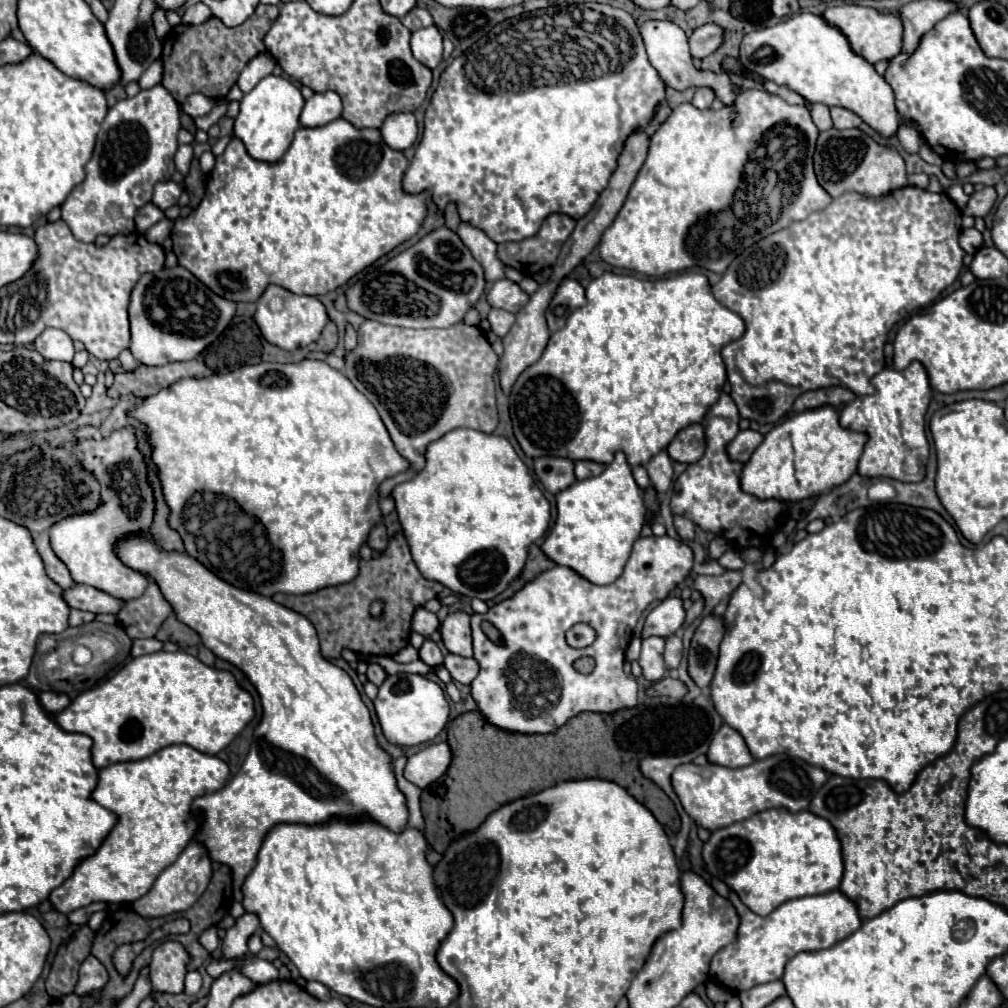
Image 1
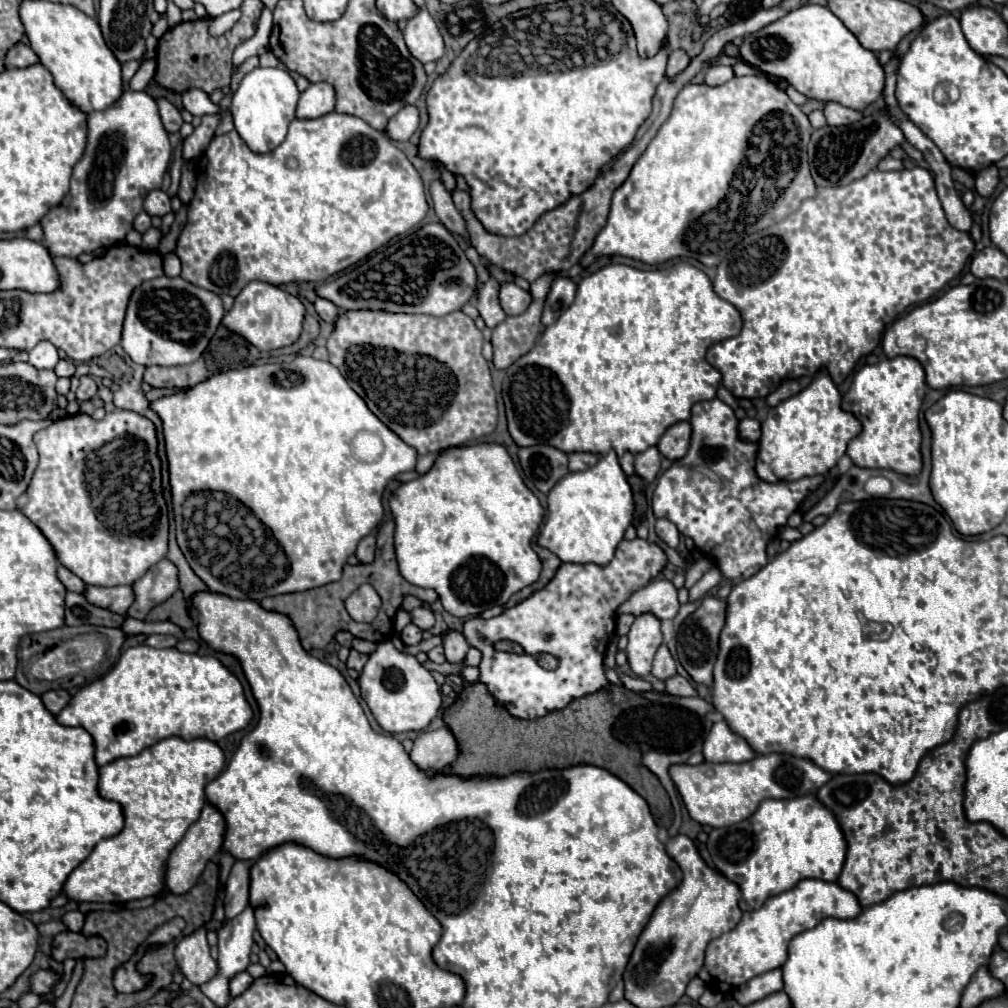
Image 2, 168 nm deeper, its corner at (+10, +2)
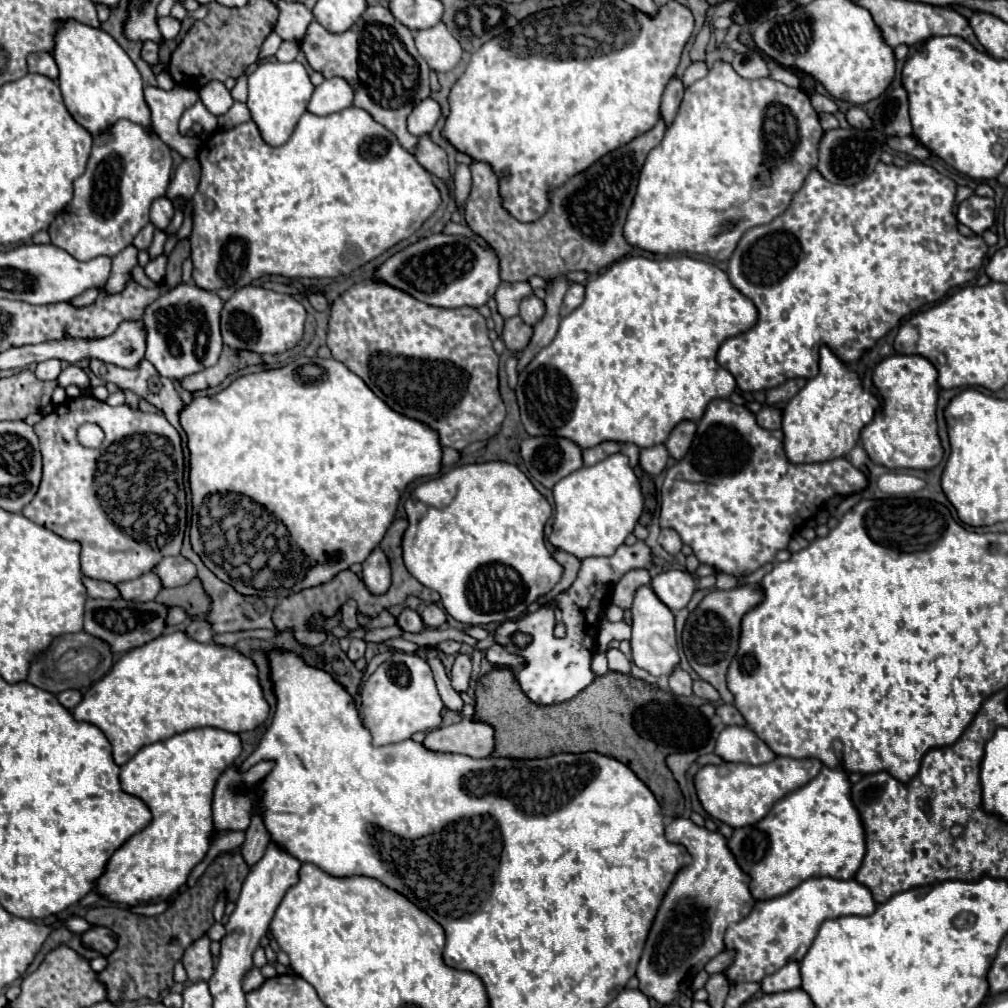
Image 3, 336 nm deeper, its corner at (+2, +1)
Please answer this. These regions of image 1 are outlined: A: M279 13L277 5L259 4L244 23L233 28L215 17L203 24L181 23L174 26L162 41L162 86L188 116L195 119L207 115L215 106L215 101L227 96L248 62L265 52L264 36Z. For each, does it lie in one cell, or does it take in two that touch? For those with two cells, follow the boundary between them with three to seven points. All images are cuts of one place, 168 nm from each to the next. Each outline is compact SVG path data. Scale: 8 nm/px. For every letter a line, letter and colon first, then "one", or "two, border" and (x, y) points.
A: two, border (215, 100), (199, 92), (194, 92), (180, 106)

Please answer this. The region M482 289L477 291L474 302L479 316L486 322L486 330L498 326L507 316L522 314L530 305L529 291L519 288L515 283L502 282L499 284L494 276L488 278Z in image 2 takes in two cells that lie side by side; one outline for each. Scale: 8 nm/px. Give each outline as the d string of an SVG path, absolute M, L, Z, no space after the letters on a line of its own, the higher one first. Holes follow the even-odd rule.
M494 276L488 278L488 282L485 282L482 289L477 291L477 300L474 302L475 307L478 310L479 316L486 322L486 330L498 326L500 322L503 322L507 317L502 307L500 307L498 294L500 284Z
M502 282L500 284L498 299L500 307L507 316L522 314L531 302L529 291L519 288L512 282Z

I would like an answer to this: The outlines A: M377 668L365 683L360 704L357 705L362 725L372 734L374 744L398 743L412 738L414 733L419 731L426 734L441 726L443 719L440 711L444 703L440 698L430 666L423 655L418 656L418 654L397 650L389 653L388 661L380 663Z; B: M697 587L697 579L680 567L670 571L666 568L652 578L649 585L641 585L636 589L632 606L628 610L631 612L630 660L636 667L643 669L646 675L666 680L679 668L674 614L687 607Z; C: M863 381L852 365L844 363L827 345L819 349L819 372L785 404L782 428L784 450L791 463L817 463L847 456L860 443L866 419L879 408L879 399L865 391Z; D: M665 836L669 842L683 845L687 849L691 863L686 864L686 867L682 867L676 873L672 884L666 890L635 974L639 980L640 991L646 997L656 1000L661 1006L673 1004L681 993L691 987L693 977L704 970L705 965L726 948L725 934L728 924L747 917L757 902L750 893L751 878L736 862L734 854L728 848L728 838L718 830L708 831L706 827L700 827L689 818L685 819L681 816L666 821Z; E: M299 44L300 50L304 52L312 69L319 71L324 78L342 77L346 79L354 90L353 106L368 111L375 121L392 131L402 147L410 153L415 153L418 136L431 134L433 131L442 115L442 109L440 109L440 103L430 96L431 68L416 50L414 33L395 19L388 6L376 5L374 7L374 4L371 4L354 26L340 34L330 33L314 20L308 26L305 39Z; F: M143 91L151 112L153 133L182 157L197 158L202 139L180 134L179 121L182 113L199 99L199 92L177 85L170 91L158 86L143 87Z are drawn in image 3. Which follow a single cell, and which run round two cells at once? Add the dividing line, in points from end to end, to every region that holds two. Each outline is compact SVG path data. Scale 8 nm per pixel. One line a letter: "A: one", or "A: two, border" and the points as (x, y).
A: one
B: two, border (649, 584), (655, 594), (675, 612)
C: one
D: one
E: two, border (430, 97), (424, 98), (407, 117), (406, 128), (416, 137)
F: one

